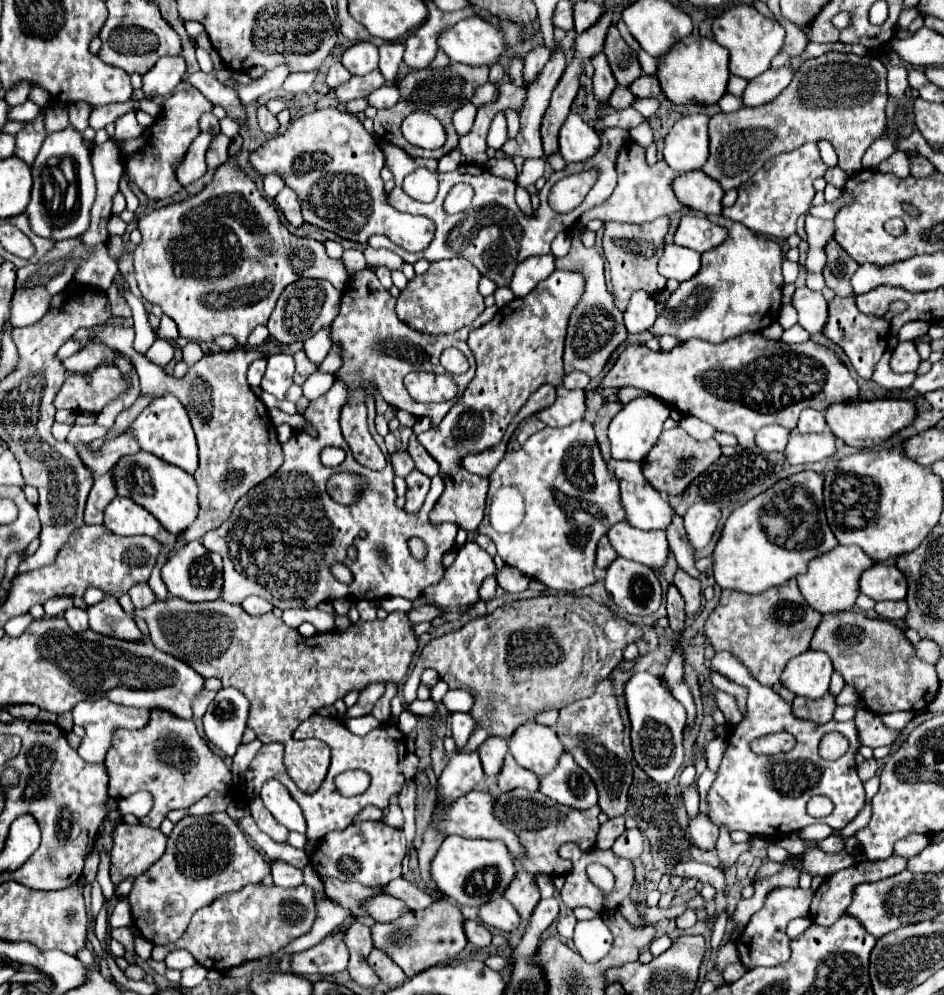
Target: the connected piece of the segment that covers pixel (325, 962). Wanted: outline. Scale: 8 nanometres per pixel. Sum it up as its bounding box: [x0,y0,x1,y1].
[292,917,354,975]

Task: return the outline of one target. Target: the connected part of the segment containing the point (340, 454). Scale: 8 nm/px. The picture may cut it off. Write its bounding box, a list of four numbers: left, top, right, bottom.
[322,447,344,467]

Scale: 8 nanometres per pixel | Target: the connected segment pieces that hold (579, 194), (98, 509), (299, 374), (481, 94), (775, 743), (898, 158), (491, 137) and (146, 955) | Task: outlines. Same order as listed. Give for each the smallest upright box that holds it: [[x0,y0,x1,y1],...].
[[548,171,596,213],[84,473,116,523],[293,351,320,386],[472,83,498,107],[752,733,794,753],[876,151,910,177],[488,111,508,149],[136,937,152,961]]

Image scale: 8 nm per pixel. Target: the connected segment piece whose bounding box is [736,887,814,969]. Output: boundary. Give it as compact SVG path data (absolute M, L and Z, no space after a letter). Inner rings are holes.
M776 887L768 893L764 907L754 913L736 939L736 949L740 955L740 963L744 969L754 967L774 967L790 959L790 937L786 935L786 925L796 917L808 917L810 915L810 901L814 897L814 891L808 889L790 889L790 887Z

